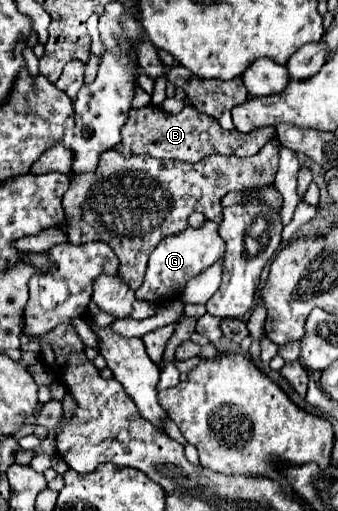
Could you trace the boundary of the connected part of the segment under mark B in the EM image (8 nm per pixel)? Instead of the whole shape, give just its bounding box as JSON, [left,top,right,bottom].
[115,104,273,162]

